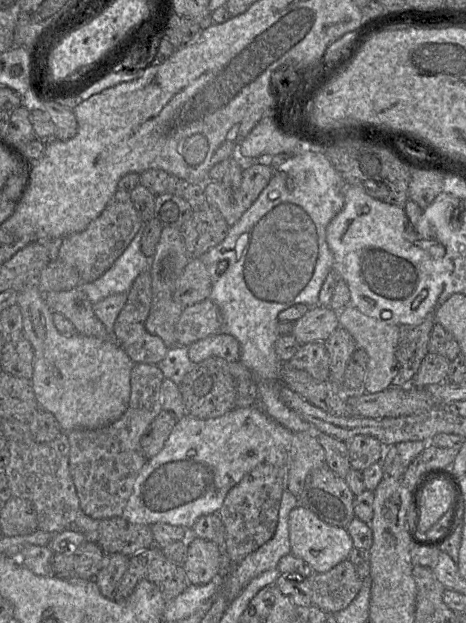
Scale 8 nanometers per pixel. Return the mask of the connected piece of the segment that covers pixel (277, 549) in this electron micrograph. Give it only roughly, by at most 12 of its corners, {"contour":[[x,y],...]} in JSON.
{"contour":[[283,491],[273,537],[233,566],[221,582],[232,602],[291,553],[289,514],[298,498]]}

